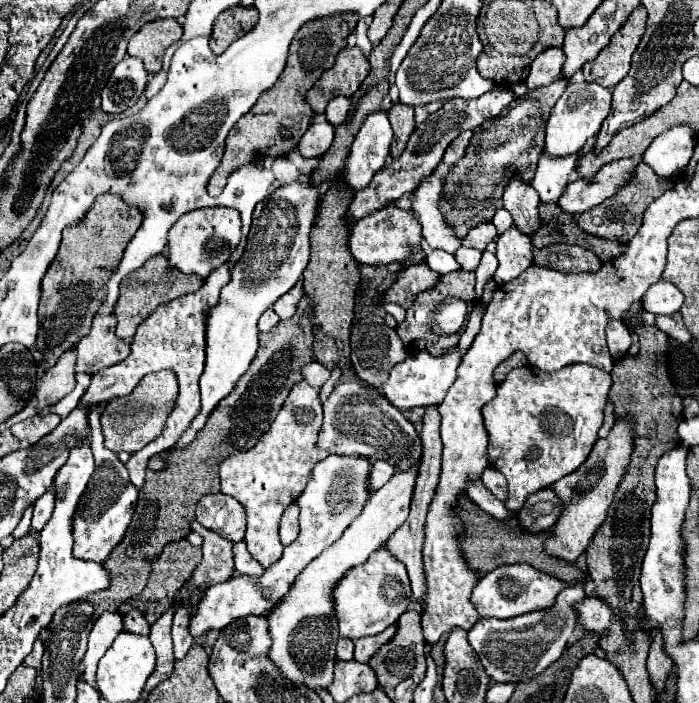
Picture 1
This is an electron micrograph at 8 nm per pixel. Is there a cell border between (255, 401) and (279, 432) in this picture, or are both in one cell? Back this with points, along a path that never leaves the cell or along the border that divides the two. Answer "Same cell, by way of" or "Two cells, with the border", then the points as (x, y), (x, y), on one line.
Two cells, with the border (244, 451), (253, 448), (259, 442), (260, 436), (263, 436), (271, 427), (273, 420), (275, 420), (279, 410), (283, 407), (291, 388), (294, 387)

